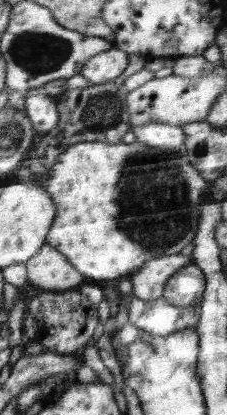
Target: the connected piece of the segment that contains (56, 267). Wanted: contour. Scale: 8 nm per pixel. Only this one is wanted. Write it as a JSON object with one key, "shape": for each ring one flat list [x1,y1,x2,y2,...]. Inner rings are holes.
{"shape":[[49,244,24,262,31,284,47,291,62,291,80,286,85,276,68,257]]}

